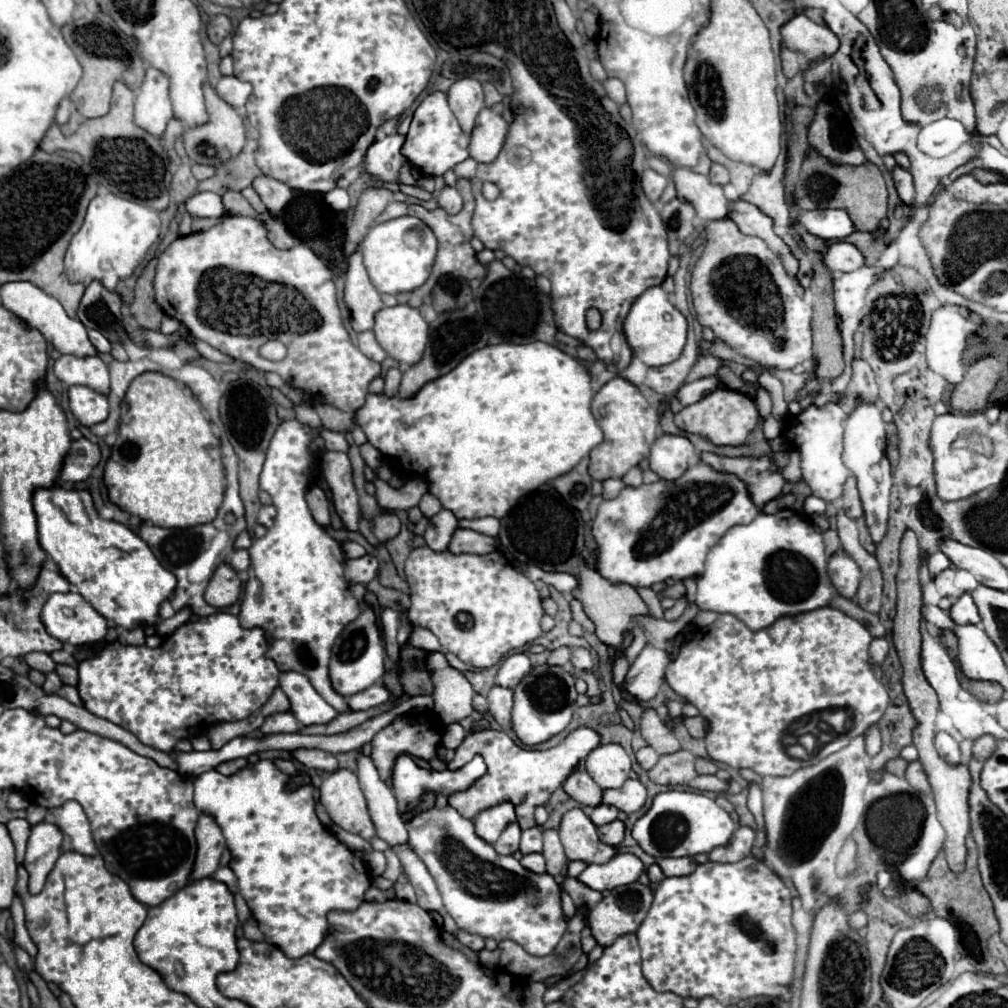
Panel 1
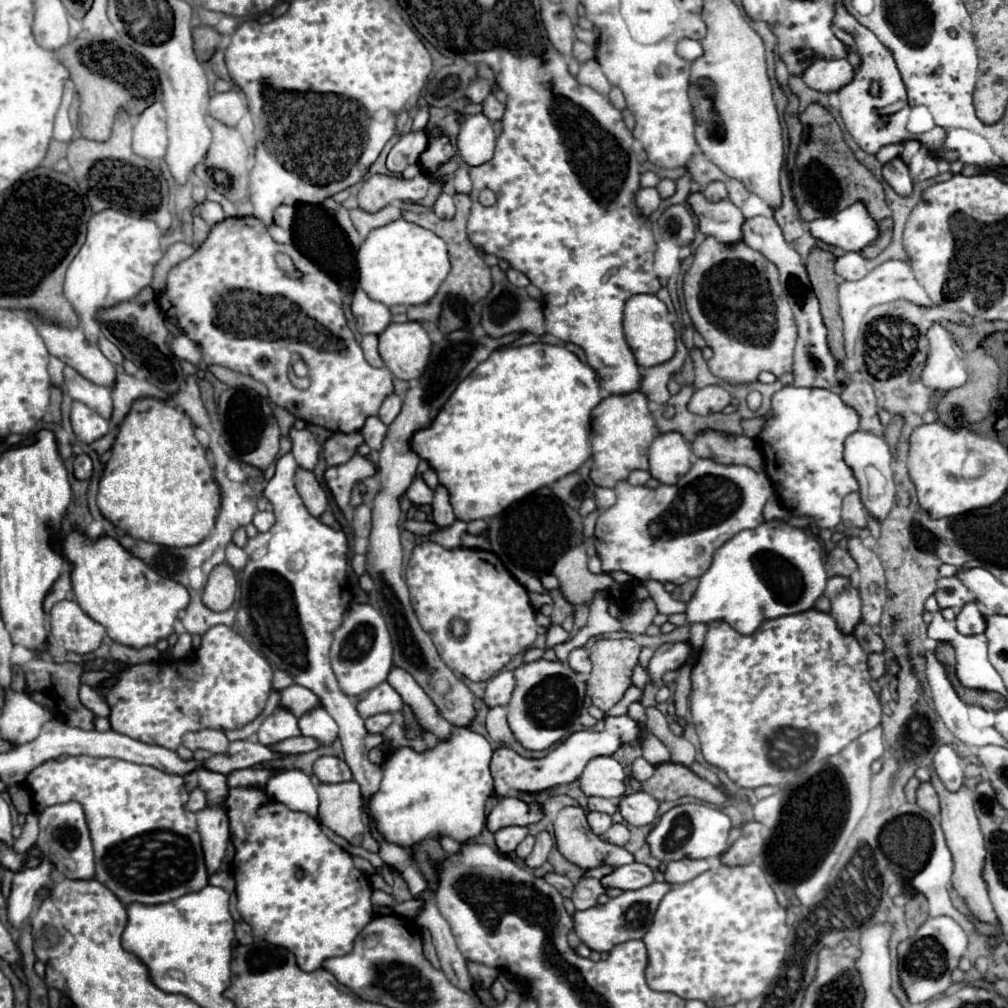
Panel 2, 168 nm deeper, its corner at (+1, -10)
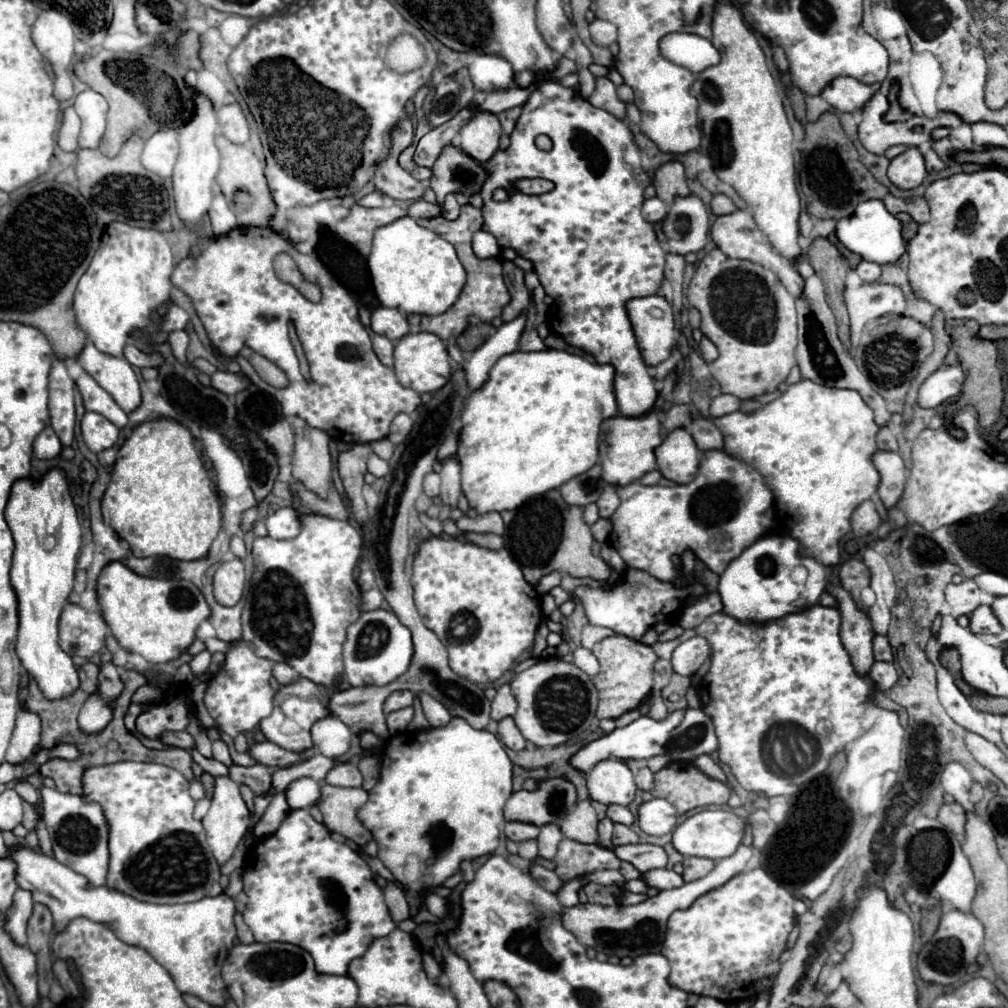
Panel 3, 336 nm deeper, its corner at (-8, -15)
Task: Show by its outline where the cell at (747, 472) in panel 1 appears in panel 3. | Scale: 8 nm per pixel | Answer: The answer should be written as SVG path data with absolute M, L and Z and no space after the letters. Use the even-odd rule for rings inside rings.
M702 416L692 418L688 430L694 436L694 442L700 450L722 450L724 448L724 440L722 440L720 430L708 418L702 418Z

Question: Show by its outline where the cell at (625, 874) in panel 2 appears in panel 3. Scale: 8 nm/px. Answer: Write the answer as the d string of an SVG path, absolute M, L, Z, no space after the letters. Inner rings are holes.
M650 870L644 874L644 880L658 890L668 890L668 888L678 888L684 884L684 878L680 874L676 874L674 870Z

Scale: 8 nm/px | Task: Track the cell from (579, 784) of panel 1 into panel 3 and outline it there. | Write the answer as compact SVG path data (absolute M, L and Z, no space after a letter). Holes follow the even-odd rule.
M610 806L608 808L608 818L612 822L618 822L618 824L626 824L626 826L632 826L634 824L634 814L626 808L626 806Z

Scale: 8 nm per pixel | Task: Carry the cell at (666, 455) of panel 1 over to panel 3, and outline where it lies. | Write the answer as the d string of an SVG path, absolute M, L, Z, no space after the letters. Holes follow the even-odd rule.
M684 428L672 430L662 440L656 448L656 460L662 476L678 484L688 484L694 480L700 462L694 438Z

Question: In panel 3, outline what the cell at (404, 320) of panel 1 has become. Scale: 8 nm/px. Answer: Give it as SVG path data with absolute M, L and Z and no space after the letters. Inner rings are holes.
M418 332L418 334L408 334L396 342L394 372L402 386L424 394L424 392L436 392L442 386L446 386L446 380L450 380L452 366L450 366L450 356L446 352L444 342L434 334Z

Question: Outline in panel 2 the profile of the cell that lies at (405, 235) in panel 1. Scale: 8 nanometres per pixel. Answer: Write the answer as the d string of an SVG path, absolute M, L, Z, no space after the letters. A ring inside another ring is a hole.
M405 219L373 229L357 253L359 285L379 303L385 305L421 305L427 303L449 273L447 245L433 231Z

